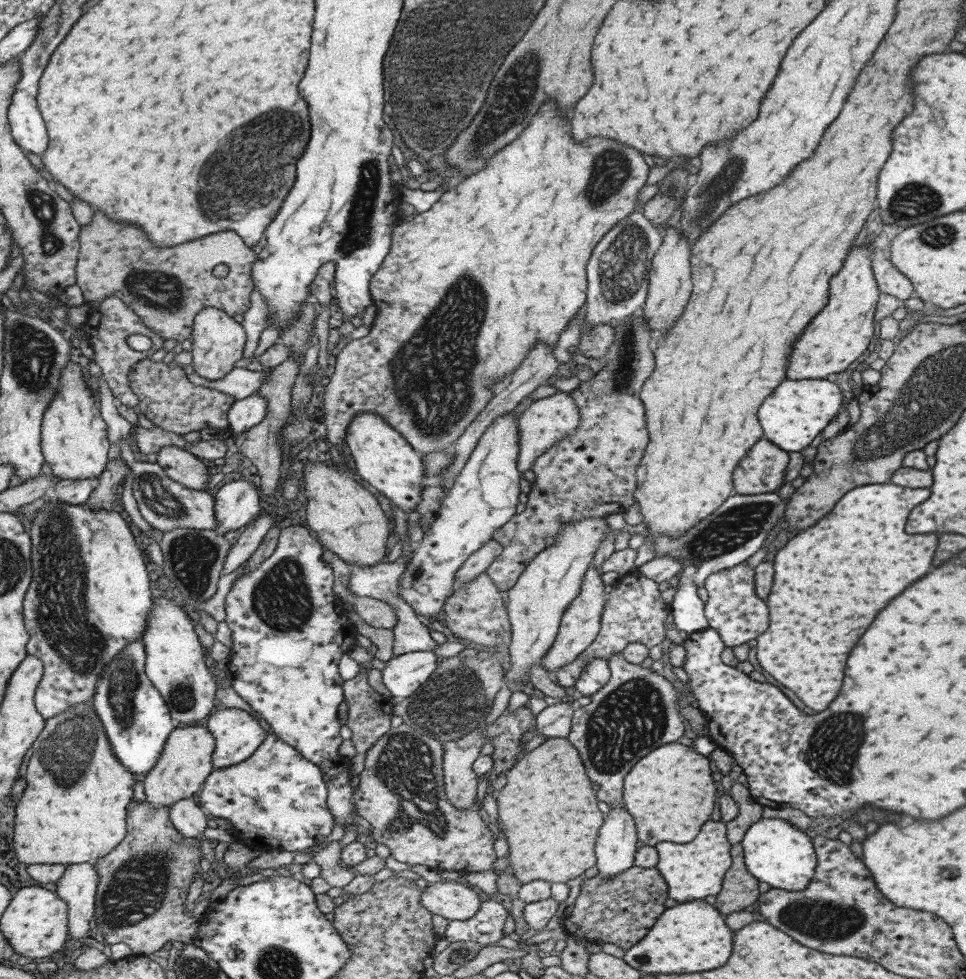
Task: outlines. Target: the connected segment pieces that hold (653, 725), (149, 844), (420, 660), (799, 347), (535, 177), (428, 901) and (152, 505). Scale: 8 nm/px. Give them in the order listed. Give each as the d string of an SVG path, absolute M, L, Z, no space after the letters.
M614 653L609 658L610 680L591 697L591 702L584 707L577 706L572 715L571 729L567 739L578 749L580 759L586 768L586 774L591 782L598 782L598 800L604 800L608 804L622 804L622 780L630 772L630 768L644 758L654 748L676 742L682 734L688 732L688 721L680 714L680 686L672 684L659 673L652 673L650 668L629 663L623 653Z
M132 799L128 806L125 837L117 847L94 863L99 874L94 913L96 926L106 942L124 942L133 954L139 956L156 954L166 948L170 940L192 943L199 927L199 919L184 913L184 902L195 874L200 871L200 859L203 857L200 840L185 837L170 822L169 810L156 807L151 802Z
M432 651L393 656L382 670L384 686L391 696L397 700L410 696L436 670L436 657Z
M866 243L850 247L840 272L830 278L830 300L794 344L794 352L790 354L788 364L788 378L828 379L829 374L846 370L868 350L875 331L876 321L873 316L878 298L882 294L871 268L874 250L872 244L868 246Z
M546 100L538 114L532 118L530 126L512 140L506 148L498 150L492 158L486 159L486 166L473 175L465 176L458 186L444 191L443 196L426 212L414 215L412 222L404 219L394 228L394 242L390 245L388 254L380 263L379 270L374 273L370 282L370 292L373 306L378 315L370 326L370 334L358 340L351 339L338 354L334 364L333 376L325 386L324 418L322 418L322 437L332 448L345 443L347 426L356 414L372 412L384 419L395 428L422 455L436 451L452 450L453 444L463 433L463 430L486 408L488 400L494 396L492 386L502 382L504 378L514 372L516 366L524 360L526 353L538 340L544 340L548 348L558 344L560 334L566 324L576 317L587 298L586 265L590 260L594 247L598 241L618 221L625 219L628 214L644 205L637 201L640 189L646 184L649 167L638 150L618 144L618 140L608 138L588 138L584 142L574 142L574 138L566 130L568 120L560 116L558 106L554 100Z
M456 881L429 883L422 889L421 905L432 914L449 921L472 918L479 911L482 900L468 886Z
M120 438L121 458L134 472L132 490L142 518L159 531L175 528L216 530L215 498L212 492L185 487L172 480L158 463L143 463L134 459L134 454L125 438Z

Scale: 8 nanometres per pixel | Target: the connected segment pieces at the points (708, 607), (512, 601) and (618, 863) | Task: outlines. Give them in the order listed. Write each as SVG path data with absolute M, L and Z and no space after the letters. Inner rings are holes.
M742 562L738 566L715 572L706 579L704 587L709 597L705 603L705 617L709 627L718 632L726 647L746 644L768 628L768 606L764 600L758 600L754 590L754 575L754 566Z
M604 517L572 521L559 532L556 542L538 553L521 572L516 584L508 591L507 613L512 636L509 646L511 665L506 680L526 683L529 668L541 664L541 658L555 641L564 611L580 594L584 575L609 532L614 531Z
M612 806L612 810L606 814L604 824L600 828L595 844L595 855L597 856L596 866L602 880L612 880L614 875L619 875L627 868L634 866L634 857L638 848L636 826L632 816L624 808Z

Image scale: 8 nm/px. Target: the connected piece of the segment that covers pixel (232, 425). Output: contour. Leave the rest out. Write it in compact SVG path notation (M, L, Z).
M258 392L248 398L235 400L228 410L229 430L232 435L245 433L246 430L256 426L266 417L268 400L262 398Z

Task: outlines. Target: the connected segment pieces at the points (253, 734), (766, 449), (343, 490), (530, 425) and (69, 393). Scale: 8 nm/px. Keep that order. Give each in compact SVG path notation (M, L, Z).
M217 707L205 725L215 740L212 766L216 770L248 760L267 737L258 721L238 708Z
M758 440L748 456L734 470L734 494L753 495L775 492L783 482L789 453L768 440Z
M303 458L302 482L308 500L304 524L318 542L344 562L374 566L385 558L392 544L392 529L378 501L363 482L354 480L348 467L335 469L331 464Z
M558 391L552 396L542 398L532 402L530 406L524 409L517 418L519 428L519 453L518 453L518 470L522 473L530 470L534 460L547 448L561 441L565 436L570 436L580 424L580 413L578 405L574 403L572 397L565 392Z
M68 361L59 376L59 389L54 400L43 413L41 449L45 462L59 479L96 479L109 461L107 424L100 416L99 404L95 402L87 381L80 365Z

